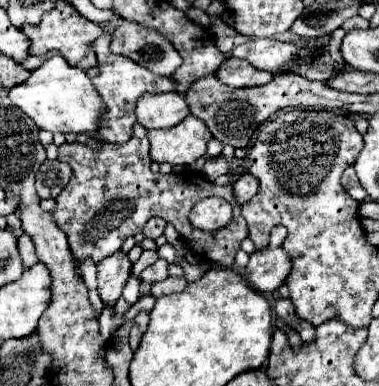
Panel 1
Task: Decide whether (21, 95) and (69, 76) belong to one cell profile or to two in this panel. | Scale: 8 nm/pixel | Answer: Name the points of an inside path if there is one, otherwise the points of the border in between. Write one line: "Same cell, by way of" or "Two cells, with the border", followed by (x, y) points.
Same cell, by way of (51, 80), (65, 74)

